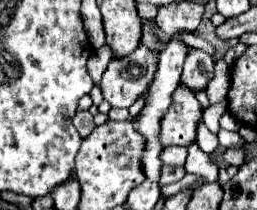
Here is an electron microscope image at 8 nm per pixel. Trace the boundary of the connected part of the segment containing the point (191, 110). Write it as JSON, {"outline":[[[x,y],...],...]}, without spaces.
{"outline":[[[179,86],[173,94],[173,106],[161,120],[161,144],[163,146],[191,146],[195,142],[197,126],[203,118],[203,108],[195,94],[189,94],[185,86]]]}

